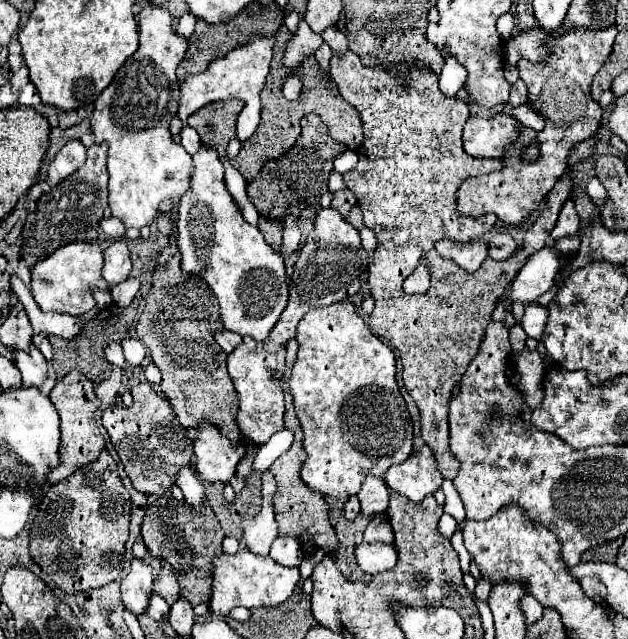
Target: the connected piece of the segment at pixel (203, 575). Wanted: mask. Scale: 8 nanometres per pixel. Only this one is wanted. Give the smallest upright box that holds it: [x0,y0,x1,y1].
[141,497,225,605]

